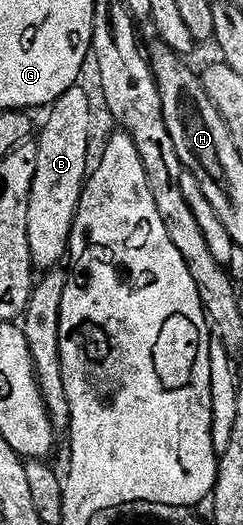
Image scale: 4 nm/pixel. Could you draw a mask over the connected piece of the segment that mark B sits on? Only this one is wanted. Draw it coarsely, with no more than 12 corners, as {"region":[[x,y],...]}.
{"region":[[77,84],[37,136],[36,270],[66,258],[89,176],[91,97]]}

